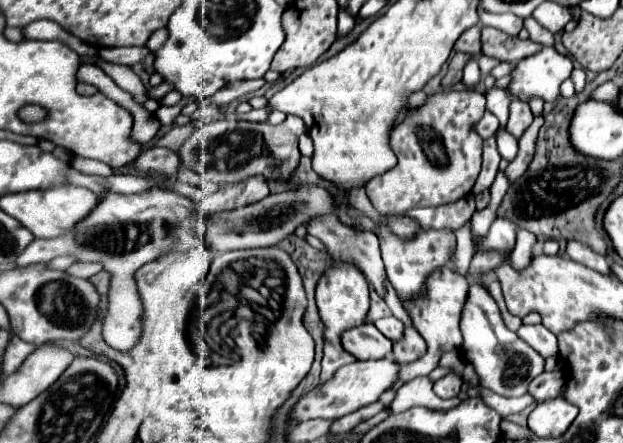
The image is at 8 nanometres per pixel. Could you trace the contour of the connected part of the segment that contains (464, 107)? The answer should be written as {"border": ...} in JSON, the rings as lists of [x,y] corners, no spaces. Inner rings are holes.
{"border":[[[444,90],[440,94],[430,96],[422,108],[410,112],[410,116],[392,130],[392,150],[398,156],[398,164],[392,170],[388,170],[388,174],[382,174],[380,178],[372,178],[366,184],[366,194],[374,204],[374,208],[380,214],[388,216],[388,214],[400,214],[402,210],[410,210],[410,208],[458,202],[470,196],[482,166],[482,138],[474,132],[472,126],[482,118],[486,110],[484,106],[486,106],[486,98],[478,92]]]}

